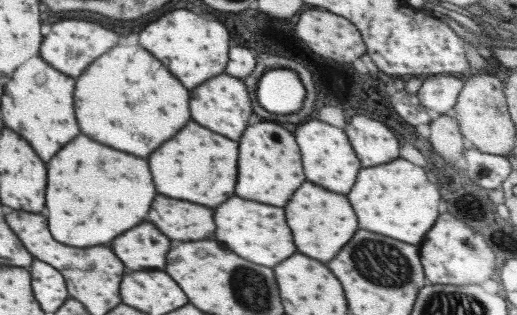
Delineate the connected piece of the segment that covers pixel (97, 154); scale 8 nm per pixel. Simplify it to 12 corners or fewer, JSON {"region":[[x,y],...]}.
{"region":[[84,135],[46,165],[46,223],[112,241],[156,195],[144,159]]}

